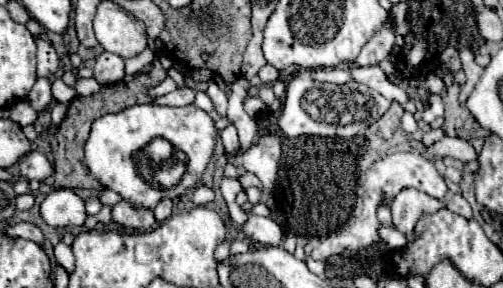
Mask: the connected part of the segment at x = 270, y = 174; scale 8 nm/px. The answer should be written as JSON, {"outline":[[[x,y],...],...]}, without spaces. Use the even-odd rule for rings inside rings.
{"outline":[[[261,136],[243,156],[237,154],[229,158],[229,162],[233,162],[235,166],[245,166],[247,172],[253,172],[263,182],[265,192],[269,192],[275,186],[279,160],[281,160],[279,136]]]}

